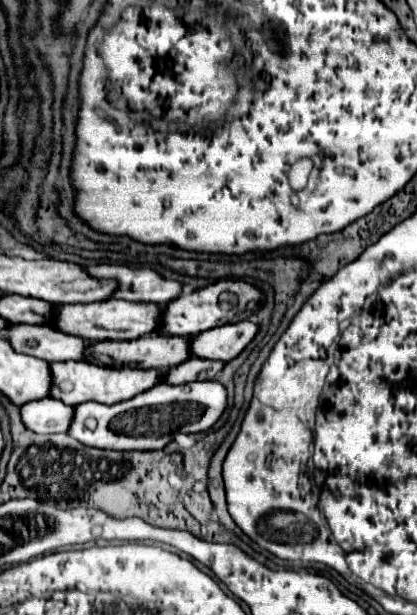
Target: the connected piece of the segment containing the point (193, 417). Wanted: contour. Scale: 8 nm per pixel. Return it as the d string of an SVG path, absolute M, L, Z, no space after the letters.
M204 380L204 382L190 382L190 384L180 384L180 386L172 386L172 384L158 384L138 396L134 396L132 400L124 400L120 404L98 404L98 402L86 402L76 406L74 412L74 420L70 426L70 436L76 438L78 442L92 446L92 448L106 448L106 450L160 450L166 444L170 444L174 440L174 434L180 430L186 430L186 434L194 434L194 432L204 432L208 428L212 428L220 416L224 414L228 404L228 394L226 388L216 382L216 380Z

